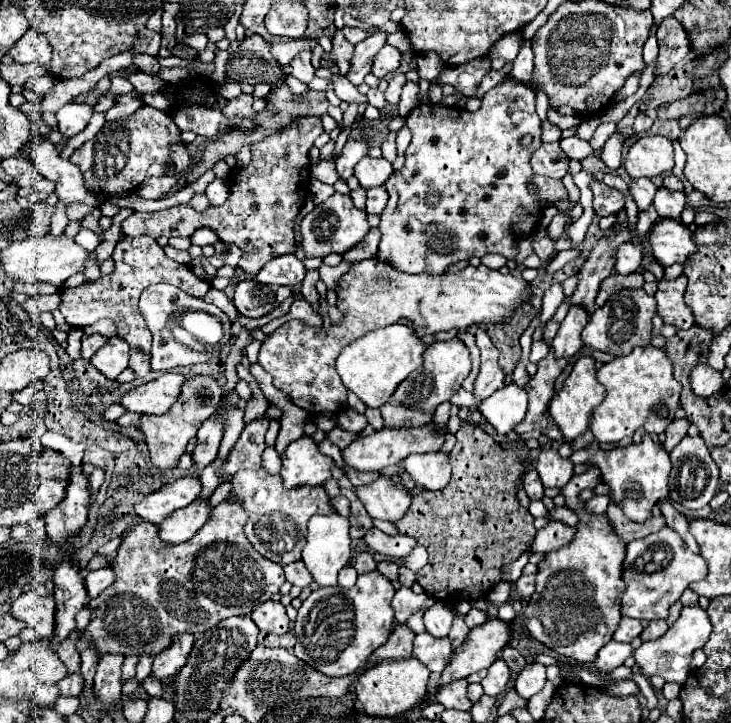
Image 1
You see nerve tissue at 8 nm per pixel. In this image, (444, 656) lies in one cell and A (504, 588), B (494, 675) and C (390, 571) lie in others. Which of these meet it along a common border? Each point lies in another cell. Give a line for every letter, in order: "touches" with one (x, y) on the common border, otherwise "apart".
A: apart
B: apart
C: apart

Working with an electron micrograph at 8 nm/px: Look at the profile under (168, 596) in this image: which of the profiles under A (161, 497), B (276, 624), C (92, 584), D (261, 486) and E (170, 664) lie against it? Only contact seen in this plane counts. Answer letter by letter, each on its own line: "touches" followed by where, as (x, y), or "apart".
A: touches (149, 521)
B: touches (259, 605)
C: touches (108, 586)
D: touches (247, 537)
E: touches (173, 643)

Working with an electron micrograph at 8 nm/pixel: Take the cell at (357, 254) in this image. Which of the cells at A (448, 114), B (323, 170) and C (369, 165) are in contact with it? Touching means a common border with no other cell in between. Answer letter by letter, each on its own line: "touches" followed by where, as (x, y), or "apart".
A: touches (379, 241)
B: apart
C: apart

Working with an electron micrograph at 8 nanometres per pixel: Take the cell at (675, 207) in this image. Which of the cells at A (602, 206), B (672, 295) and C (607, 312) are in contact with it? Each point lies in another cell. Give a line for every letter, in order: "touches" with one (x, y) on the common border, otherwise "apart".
A: apart
B: apart
C: apart

